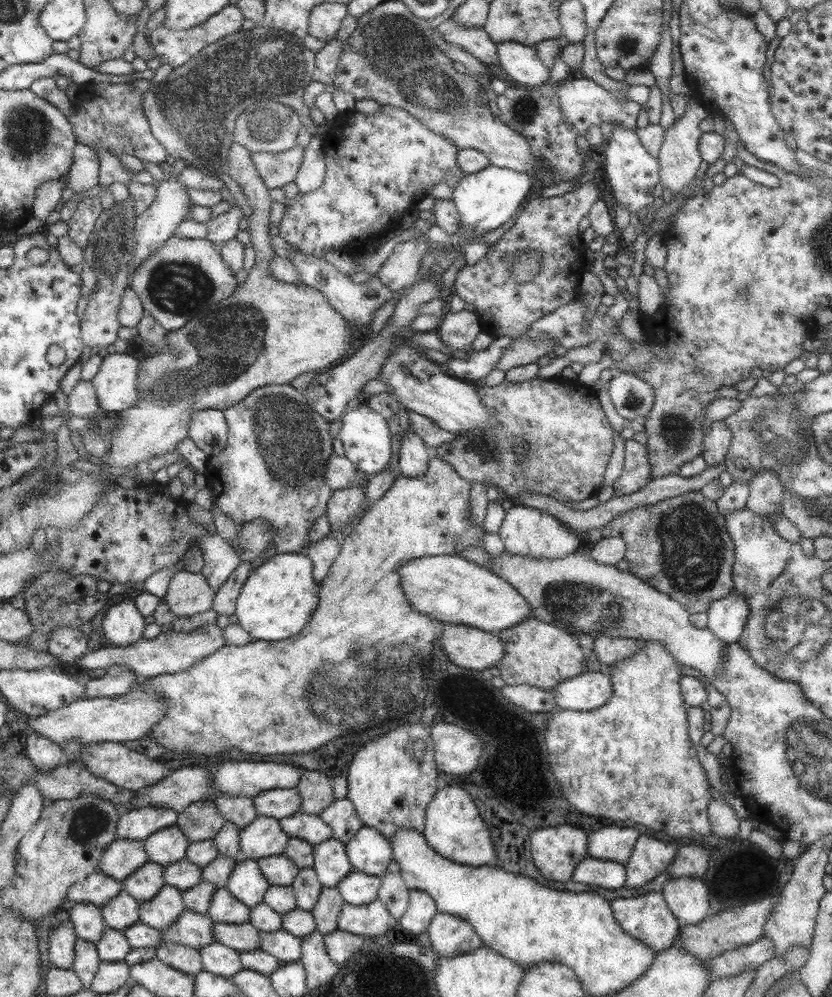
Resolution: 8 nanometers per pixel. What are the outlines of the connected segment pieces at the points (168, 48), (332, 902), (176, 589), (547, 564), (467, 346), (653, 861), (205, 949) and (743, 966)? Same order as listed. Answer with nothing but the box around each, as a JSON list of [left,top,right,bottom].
[[149,5,243,67],[310,887,343,934],[161,570,211,617],[488,552,724,678],[438,310,482,353],[626,836,675,888],[197,943,242,978],[709,936,774,980]]

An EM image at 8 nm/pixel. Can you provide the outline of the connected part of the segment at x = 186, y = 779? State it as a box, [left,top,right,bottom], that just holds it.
[121,766,215,814]

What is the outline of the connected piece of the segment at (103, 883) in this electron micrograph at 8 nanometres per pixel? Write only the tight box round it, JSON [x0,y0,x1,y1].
[68,870,125,907]

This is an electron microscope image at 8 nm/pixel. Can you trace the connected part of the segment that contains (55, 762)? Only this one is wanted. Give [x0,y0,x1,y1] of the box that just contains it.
[25,730,65,772]

